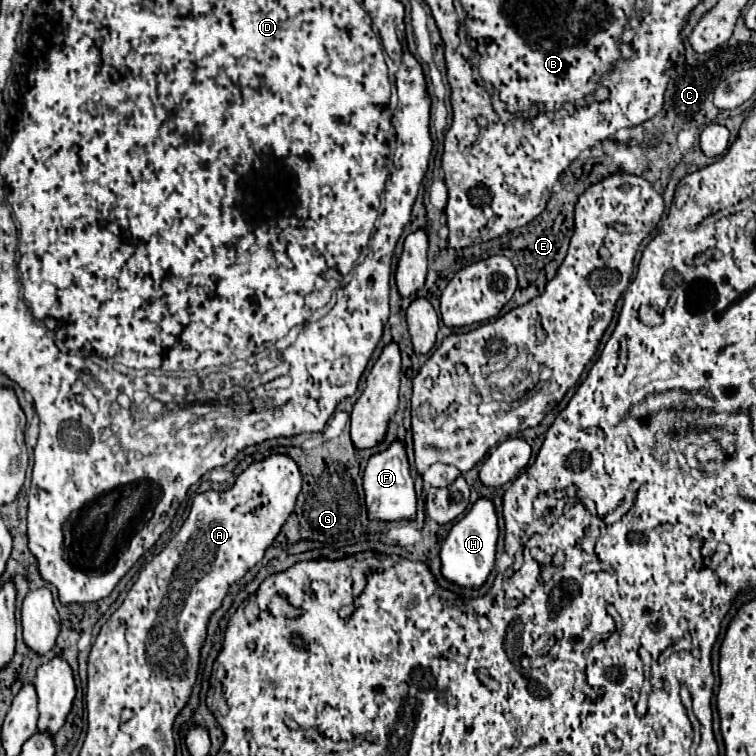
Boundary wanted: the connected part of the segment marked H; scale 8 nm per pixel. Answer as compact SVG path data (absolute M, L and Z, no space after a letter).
M480 498L472 506L472 510L452 526L448 538L442 544L442 550L440 550L442 576L460 588L478 590L480 586L484 586L490 572L494 570L496 540L498 540L498 518L496 518L494 506L490 500Z

